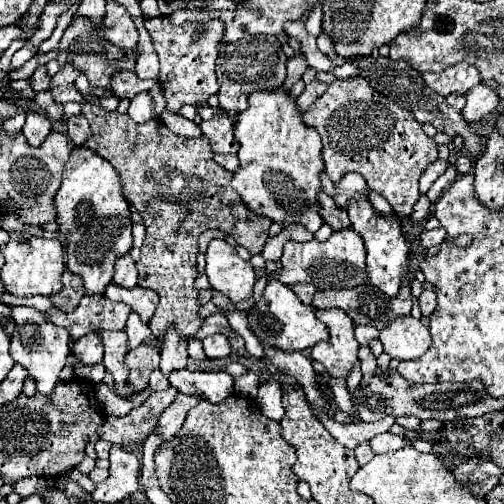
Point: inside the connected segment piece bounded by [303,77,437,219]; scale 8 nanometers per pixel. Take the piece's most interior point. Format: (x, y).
(363, 132)

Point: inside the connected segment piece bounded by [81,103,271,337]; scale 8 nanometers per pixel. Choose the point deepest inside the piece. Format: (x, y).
(179, 191)

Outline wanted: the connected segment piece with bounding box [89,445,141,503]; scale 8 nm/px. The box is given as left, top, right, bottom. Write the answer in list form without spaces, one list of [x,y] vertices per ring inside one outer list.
[[[111,445],[109,453],[109,477],[103,483],[97,483],[91,495],[91,501],[119,503],[127,495],[139,489],[139,459],[133,451],[127,451],[119,445]]]

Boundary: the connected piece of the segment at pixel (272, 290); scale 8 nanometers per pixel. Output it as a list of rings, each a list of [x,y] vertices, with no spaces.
[[[277,279],[267,283],[261,301],[255,303],[247,315],[249,315],[251,331],[259,339],[265,339],[269,345],[277,349],[303,351],[303,349],[311,349],[313,345],[329,339],[329,331],[327,331],[329,327],[315,317],[315,309],[311,305],[303,305],[291,287],[283,285]]]

